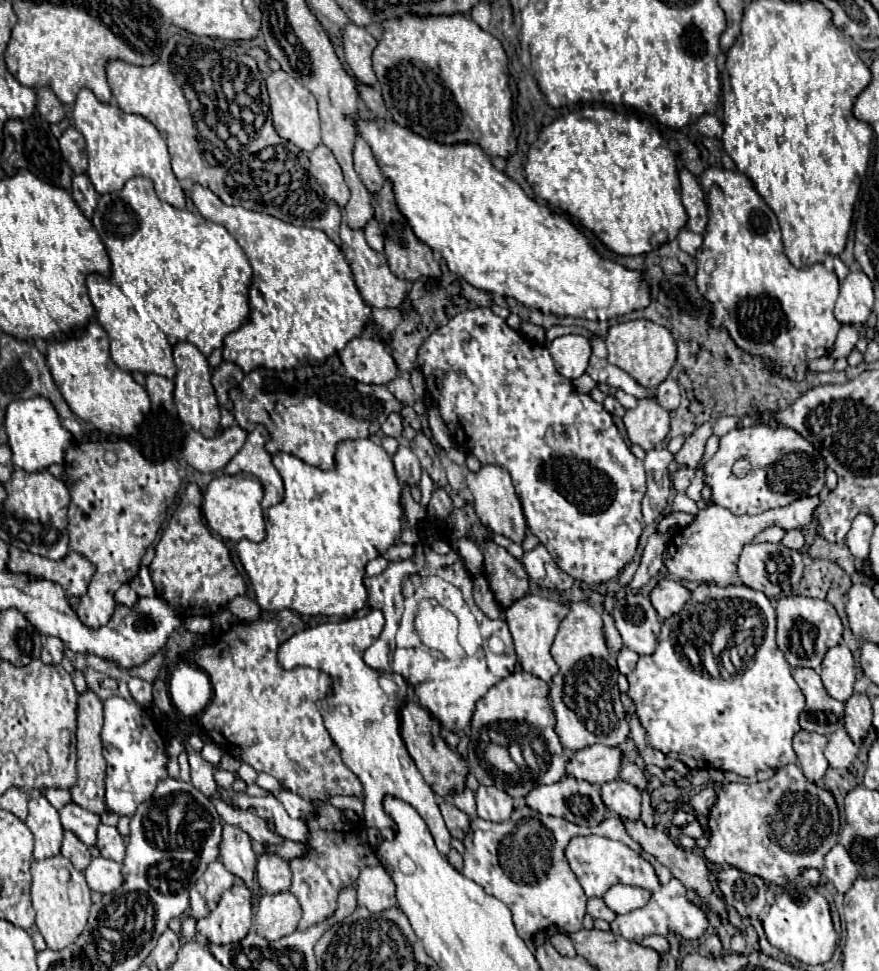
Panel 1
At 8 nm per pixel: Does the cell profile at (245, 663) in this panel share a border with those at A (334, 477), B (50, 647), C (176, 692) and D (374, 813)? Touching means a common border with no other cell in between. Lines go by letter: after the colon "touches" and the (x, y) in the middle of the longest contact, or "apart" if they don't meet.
A: touches (290, 609)
B: apart
C: touches (209, 683)
D: touches (318, 708)

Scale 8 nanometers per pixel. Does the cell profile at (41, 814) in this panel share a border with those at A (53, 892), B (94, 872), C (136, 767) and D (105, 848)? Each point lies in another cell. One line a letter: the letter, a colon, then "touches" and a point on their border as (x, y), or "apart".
A: touches (46, 857)
B: apart
C: apart
D: apart

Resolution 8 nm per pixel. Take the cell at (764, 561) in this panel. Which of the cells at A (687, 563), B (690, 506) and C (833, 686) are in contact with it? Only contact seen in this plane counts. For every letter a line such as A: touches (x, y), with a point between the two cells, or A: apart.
A: touches (738, 559)
B: apart
C: apart

